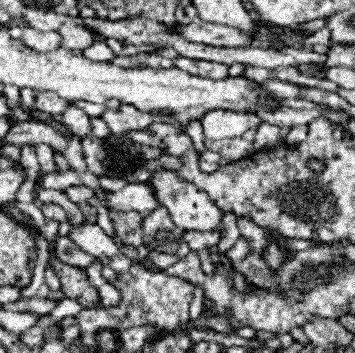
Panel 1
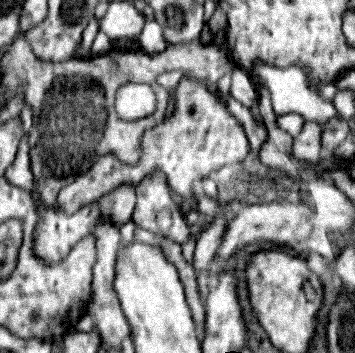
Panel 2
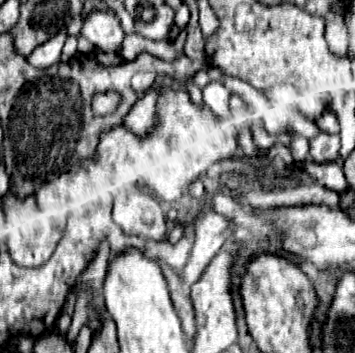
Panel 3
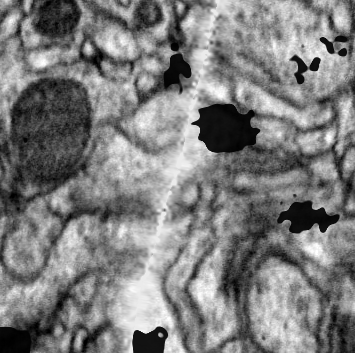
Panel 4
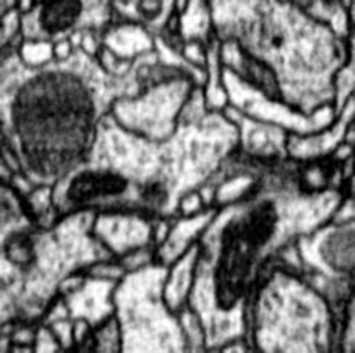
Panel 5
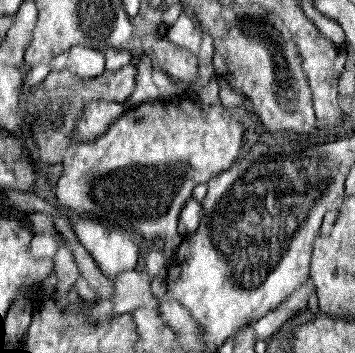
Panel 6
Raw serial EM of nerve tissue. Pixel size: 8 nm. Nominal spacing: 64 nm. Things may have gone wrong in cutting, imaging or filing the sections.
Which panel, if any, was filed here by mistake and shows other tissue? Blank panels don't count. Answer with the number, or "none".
1

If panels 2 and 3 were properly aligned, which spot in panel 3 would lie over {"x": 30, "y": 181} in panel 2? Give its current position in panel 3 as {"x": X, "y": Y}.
{"x": 1, "y": 182}

